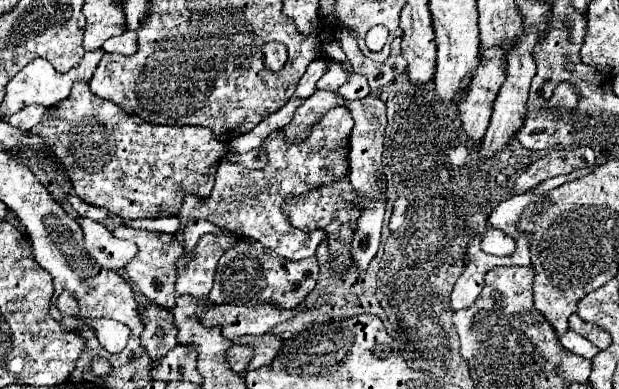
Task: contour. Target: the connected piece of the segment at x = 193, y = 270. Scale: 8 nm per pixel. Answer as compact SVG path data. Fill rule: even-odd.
M213 234L199 238L191 256L181 256L177 260L175 296L187 294L197 300L207 300L207 294L213 286L217 262L225 250L235 246L235 242L235 238L217 238Z

